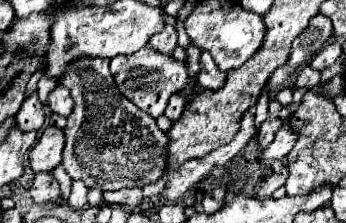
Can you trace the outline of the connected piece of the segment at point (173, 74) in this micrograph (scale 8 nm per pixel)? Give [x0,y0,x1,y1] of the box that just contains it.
[110,45,190,117]

